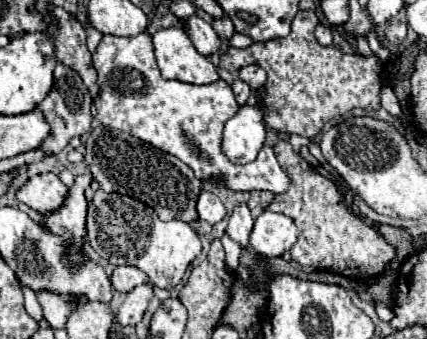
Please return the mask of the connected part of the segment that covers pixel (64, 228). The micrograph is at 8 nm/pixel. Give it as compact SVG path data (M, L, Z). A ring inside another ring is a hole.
M90 173L76 177L74 185L68 191L66 205L46 217L44 225L48 231L64 235L66 241L82 245L82 237L86 235L84 221L86 221L86 205L88 205L86 197L84 197L84 189L90 187L90 183L92 183Z

